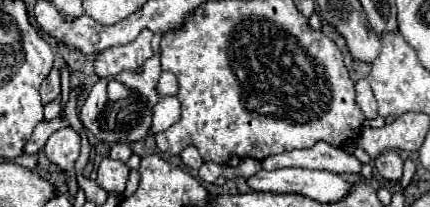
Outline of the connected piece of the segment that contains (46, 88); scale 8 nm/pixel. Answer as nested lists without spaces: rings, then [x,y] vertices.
[[[51,69],[51,73],[47,75],[47,79],[41,83],[41,101],[43,105],[55,101],[61,95],[61,87],[59,87],[59,71]]]

